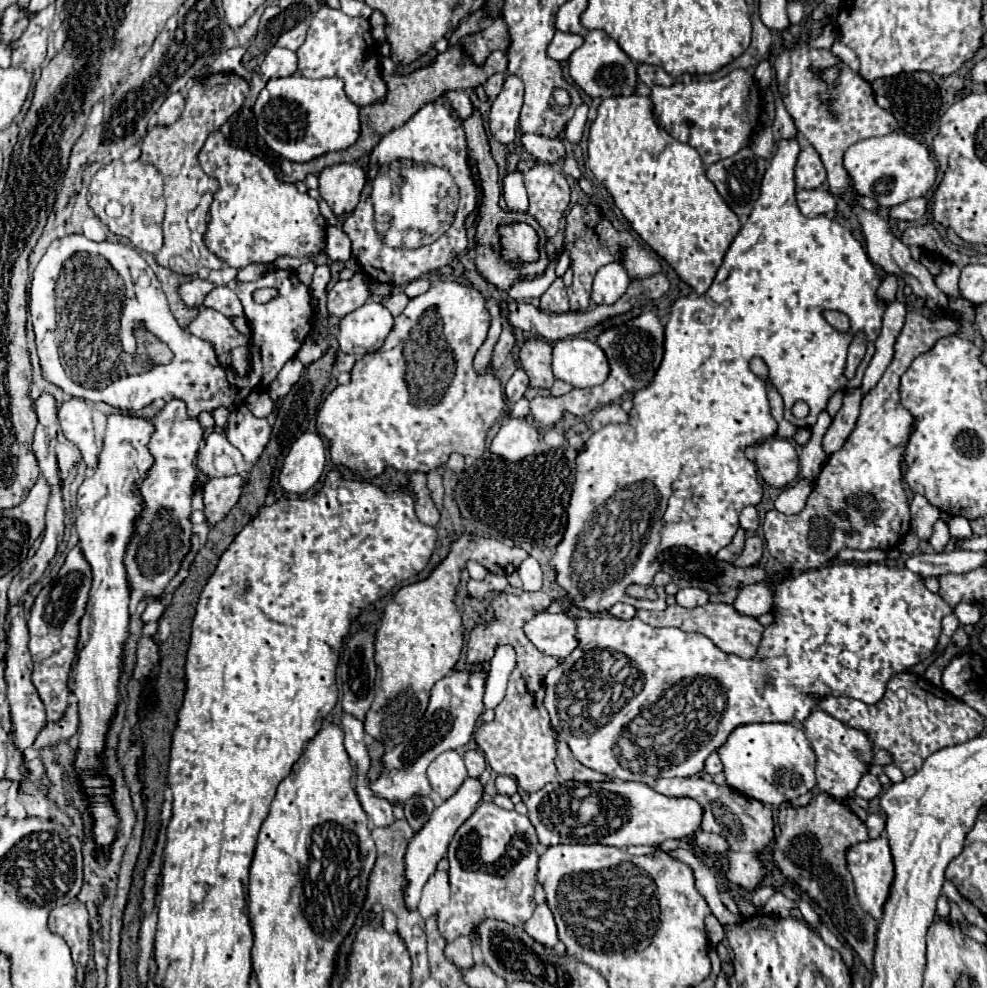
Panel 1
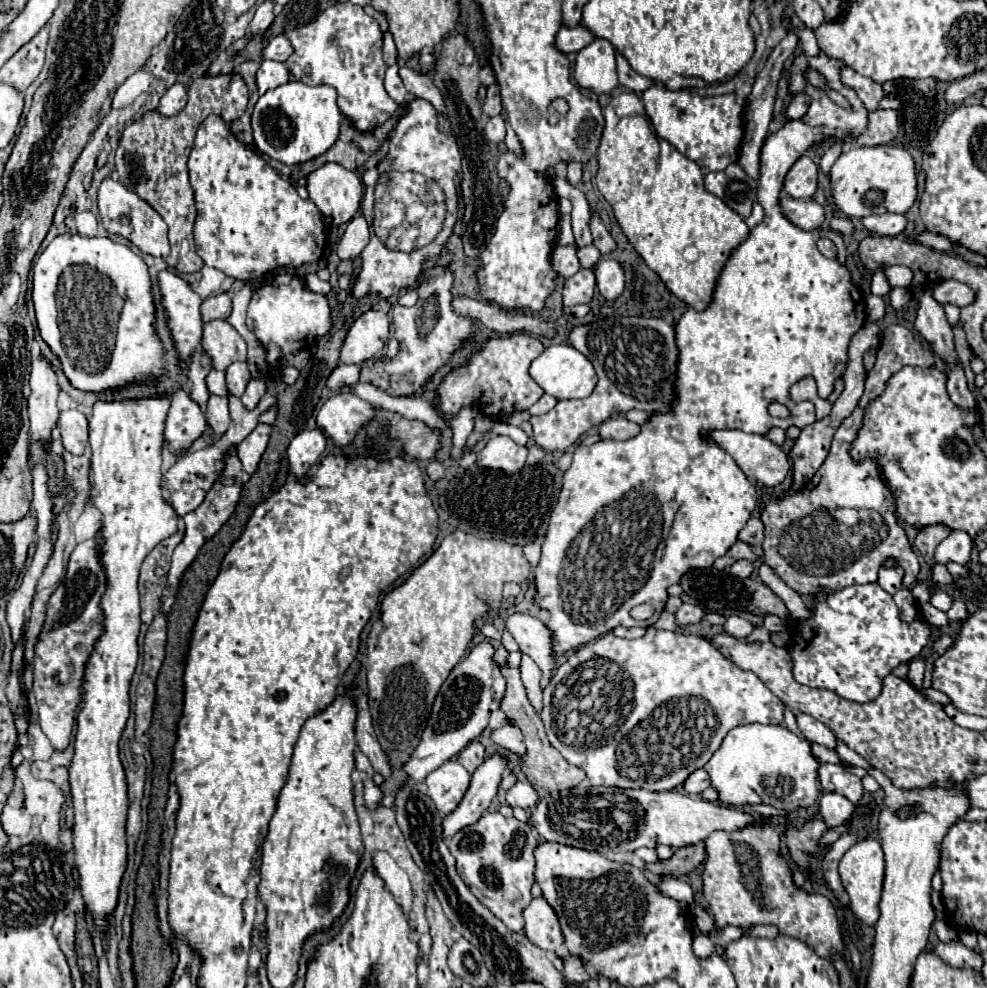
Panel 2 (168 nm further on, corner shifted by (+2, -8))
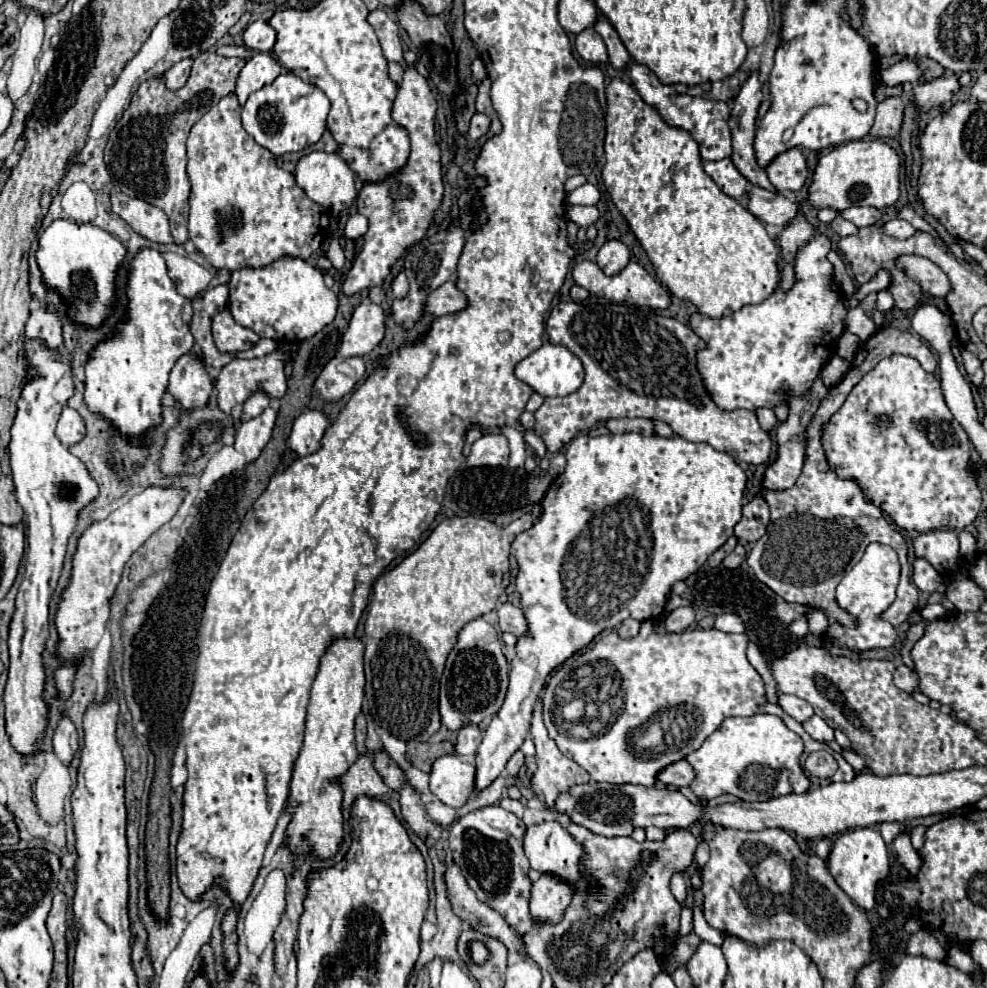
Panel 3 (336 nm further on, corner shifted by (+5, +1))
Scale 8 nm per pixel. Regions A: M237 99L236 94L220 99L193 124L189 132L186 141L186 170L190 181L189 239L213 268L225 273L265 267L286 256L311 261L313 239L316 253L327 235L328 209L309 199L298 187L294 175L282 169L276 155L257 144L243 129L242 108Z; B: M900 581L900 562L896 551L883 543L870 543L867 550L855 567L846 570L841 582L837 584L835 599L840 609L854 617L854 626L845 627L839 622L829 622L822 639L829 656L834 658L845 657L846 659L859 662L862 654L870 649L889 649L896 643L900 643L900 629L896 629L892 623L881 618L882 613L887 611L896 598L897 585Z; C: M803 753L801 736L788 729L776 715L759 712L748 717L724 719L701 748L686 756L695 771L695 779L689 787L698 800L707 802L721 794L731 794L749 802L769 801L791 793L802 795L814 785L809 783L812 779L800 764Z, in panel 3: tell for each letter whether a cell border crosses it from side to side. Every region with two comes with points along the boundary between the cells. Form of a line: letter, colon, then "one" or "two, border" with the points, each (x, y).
A: one
B: one
C: one

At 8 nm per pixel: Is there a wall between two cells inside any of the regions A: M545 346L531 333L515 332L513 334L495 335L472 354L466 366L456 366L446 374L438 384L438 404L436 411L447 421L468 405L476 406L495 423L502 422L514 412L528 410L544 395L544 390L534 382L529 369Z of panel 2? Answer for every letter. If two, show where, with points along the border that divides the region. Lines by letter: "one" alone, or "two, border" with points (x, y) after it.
A: one

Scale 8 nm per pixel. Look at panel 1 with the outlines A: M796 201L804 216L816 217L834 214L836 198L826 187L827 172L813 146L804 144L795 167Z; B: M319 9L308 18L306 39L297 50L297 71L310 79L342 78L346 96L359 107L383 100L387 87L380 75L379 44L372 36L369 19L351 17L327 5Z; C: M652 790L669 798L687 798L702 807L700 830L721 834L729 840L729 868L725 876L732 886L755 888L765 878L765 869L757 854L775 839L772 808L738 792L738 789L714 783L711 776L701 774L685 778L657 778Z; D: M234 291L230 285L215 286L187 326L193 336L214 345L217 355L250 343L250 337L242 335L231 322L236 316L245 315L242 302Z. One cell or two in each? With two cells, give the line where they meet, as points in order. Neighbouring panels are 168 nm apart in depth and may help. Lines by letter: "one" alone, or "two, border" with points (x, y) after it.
A: two, border (825, 186), (811, 188), (797, 189)
B: one
C: one
D: two, border (202, 306), (211, 307), (230, 319)

